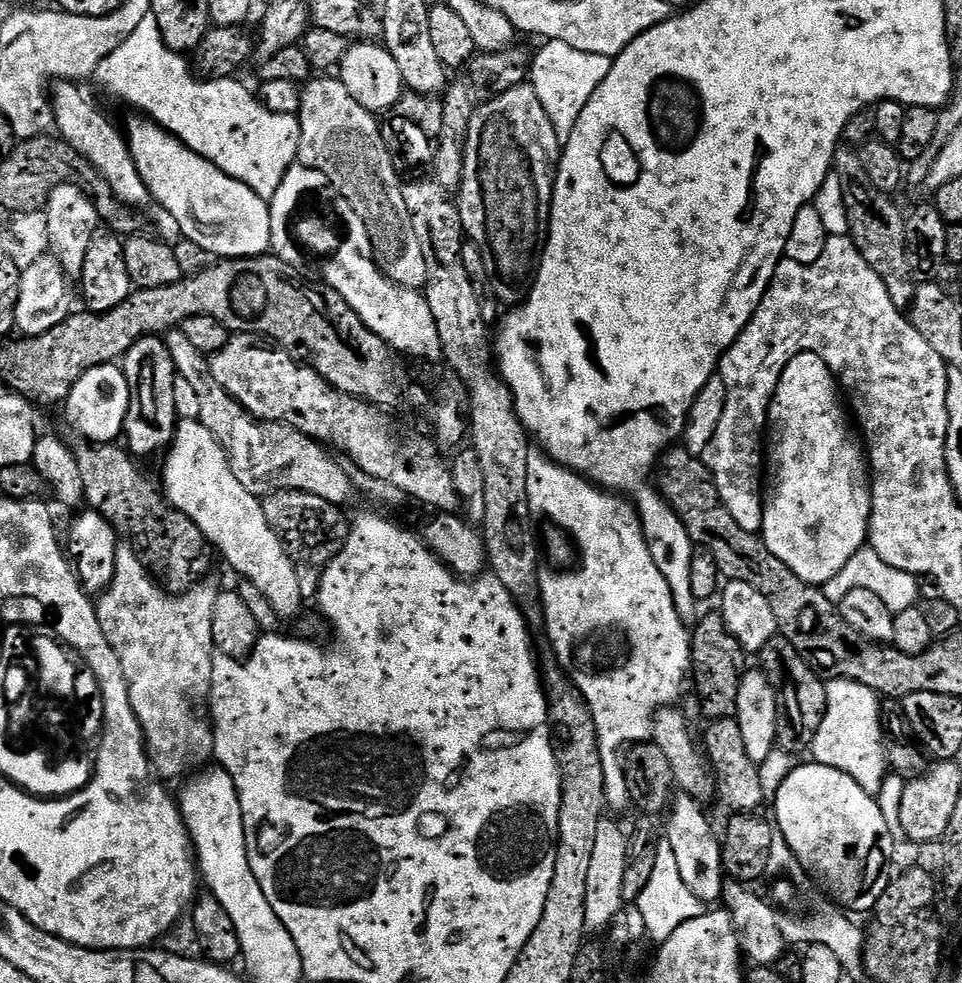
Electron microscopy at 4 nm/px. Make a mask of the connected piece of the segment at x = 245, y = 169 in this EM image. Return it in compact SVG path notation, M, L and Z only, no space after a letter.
M151 15L146 18L142 18L142 22L138 26L138 30L134 30L134 34L130 34L130 38L126 38L126 42L122 42L122 46L118 46L118 50L114 50L114 54L110 54L110 58L102 58L102 62L98 66L94 80L95 83L100 83L100 88L106 95L117 96L122 103L129 104L130 107L136 108L132 110L143 114L147 119L154 121L155 124L159 124L160 127L166 129L169 134L183 142L190 150L194 150L194 154L198 154L202 158L206 158L210 162L214 162L214 166L218 166L218 170L222 170L226 174L230 174L230 178L241 180L241 182L246 186L250 186L250 190L257 192L263 200L271 201L273 192L278 190L278 186L282 186L282 178L286 178L286 174L292 169L292 165L297 163L300 155L299 119L292 114L272 113L270 109L268 109L258 98L257 93L253 91L253 89L251 92L246 85L239 84L239 79L229 78L226 80L210 80L207 78L201 78L190 67L189 61L187 64L184 60L187 59L185 59L181 53L172 52L166 46L166 42L158 30L156 17Z

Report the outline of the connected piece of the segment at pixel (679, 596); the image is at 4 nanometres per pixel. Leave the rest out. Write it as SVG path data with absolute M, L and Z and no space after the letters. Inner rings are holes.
M659 494L638 497L634 500L634 507L639 515L640 526L644 530L645 540L654 562L662 572L662 577L669 583L678 614L688 626L695 625L698 619L698 611L696 612L698 601L694 598L694 589L690 587L690 558L694 545L686 526L682 526L678 514L674 514L668 501Z

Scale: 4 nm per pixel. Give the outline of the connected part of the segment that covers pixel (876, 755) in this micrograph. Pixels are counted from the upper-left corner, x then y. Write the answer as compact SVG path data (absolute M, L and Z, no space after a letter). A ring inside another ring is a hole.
M832 678L826 684L826 714L822 718L822 726L818 726L818 734L814 734L810 745L811 759L822 766L833 767L845 772L862 790L866 790L873 798L879 797L886 773L889 771L888 749L886 747L886 728L882 723L882 700L870 686L862 686L853 680Z

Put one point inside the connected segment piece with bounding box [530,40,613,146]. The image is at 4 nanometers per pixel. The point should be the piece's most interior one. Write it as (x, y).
(564, 79)

